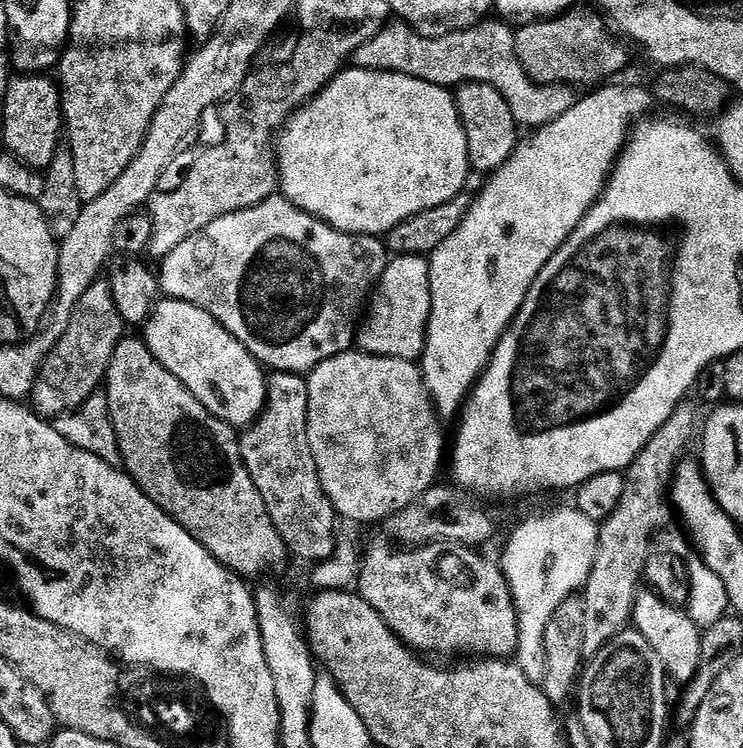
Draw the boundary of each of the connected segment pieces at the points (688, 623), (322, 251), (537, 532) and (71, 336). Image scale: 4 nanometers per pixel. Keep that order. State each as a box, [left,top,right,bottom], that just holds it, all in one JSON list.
[[631,590,702,686],[158,194,390,374],[498,510,600,685],[30,278,126,418]]

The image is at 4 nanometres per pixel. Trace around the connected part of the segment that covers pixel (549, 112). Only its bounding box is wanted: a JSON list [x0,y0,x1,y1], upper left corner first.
[351,18,577,130]

